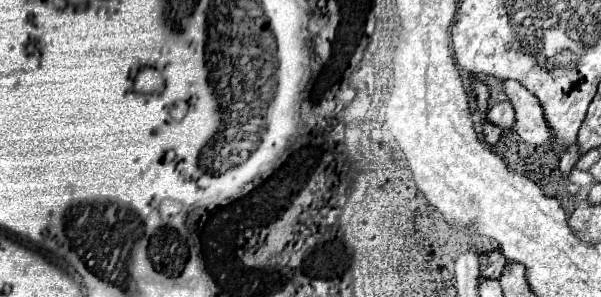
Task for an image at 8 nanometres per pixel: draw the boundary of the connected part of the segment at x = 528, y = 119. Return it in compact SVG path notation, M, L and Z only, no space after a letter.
M502 81L502 91L516 113L516 133L522 141L534 145L550 145L552 135L548 133L548 125L544 125L544 113L536 97L528 93L518 81Z

